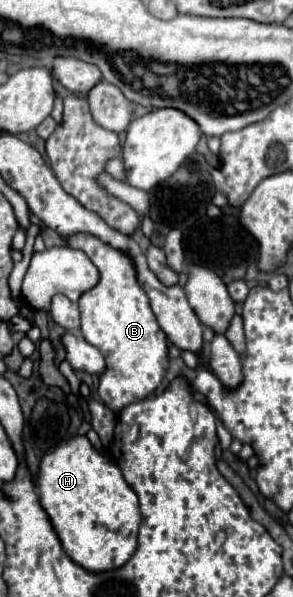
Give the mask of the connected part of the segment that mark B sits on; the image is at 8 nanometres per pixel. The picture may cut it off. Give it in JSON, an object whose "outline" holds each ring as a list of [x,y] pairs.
{"outline":[[[75,234],[67,238],[67,244],[83,250],[101,274],[99,284],[87,290],[79,300],[81,334],[89,344],[99,348],[107,364],[105,372],[99,376],[97,392],[101,400],[105,406],[113,408],[113,412],[121,412],[121,408],[147,398],[161,384],[169,366],[167,336],[159,328],[149,298],[135,278],[129,256],[89,234]]]}

